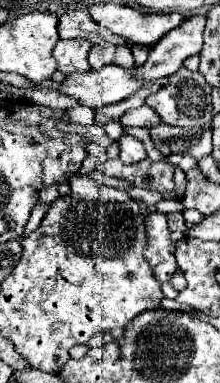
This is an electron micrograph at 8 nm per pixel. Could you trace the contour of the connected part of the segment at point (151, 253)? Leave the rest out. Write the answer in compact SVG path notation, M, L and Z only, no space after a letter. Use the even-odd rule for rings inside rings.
M153 212L145 218L147 224L147 252L145 260L151 264L151 272L155 272L155 278L159 282L169 282L177 262L175 256L171 254L171 230L167 226L167 214Z

